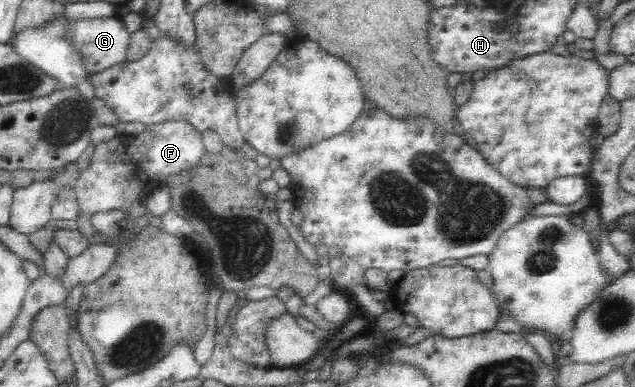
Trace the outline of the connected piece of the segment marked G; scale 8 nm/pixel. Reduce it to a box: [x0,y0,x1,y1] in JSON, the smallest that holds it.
[69,16,131,73]

